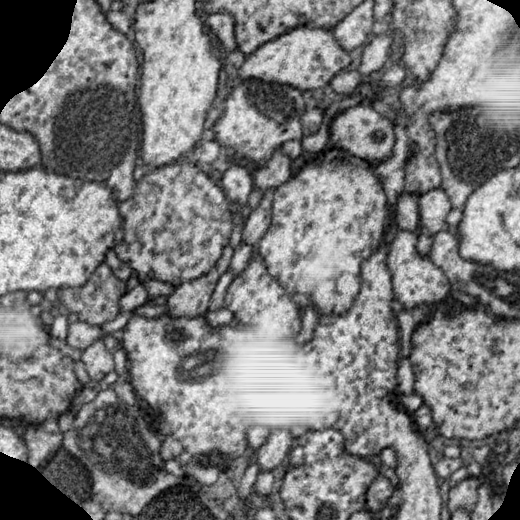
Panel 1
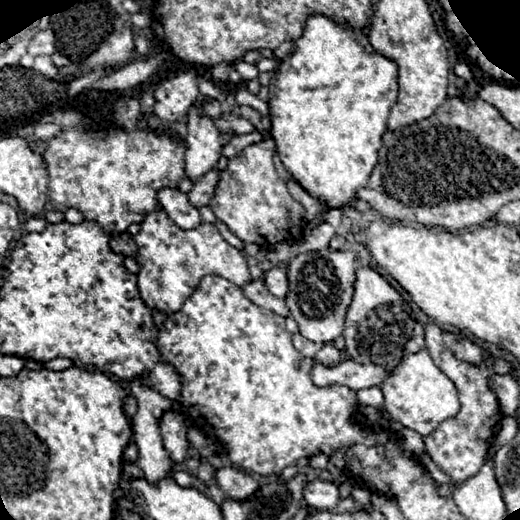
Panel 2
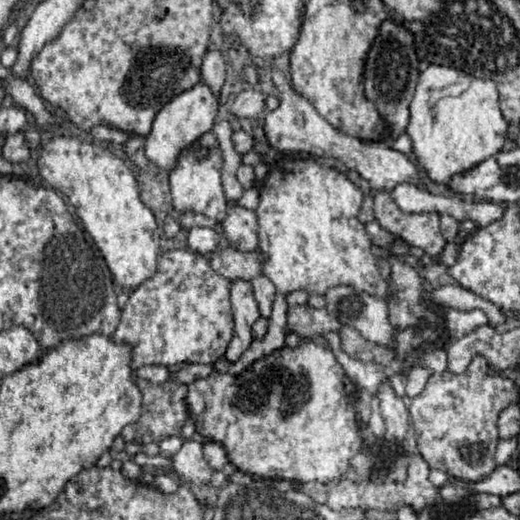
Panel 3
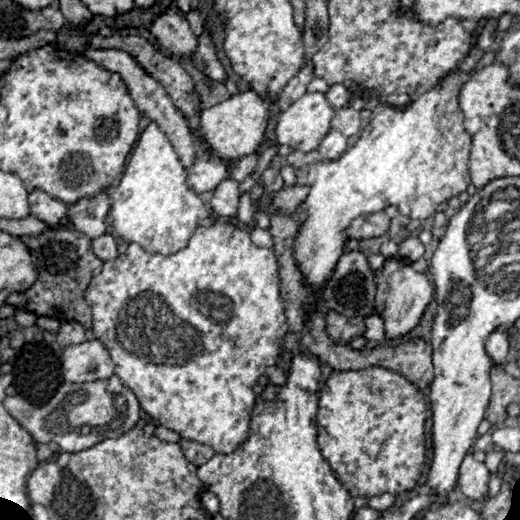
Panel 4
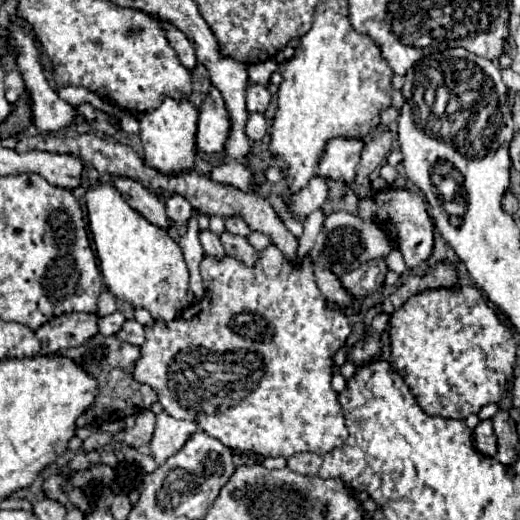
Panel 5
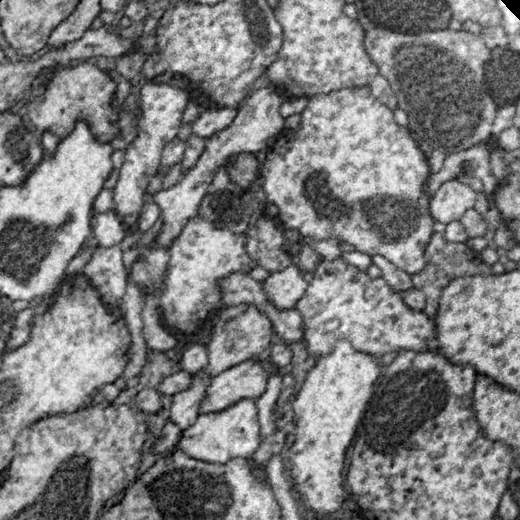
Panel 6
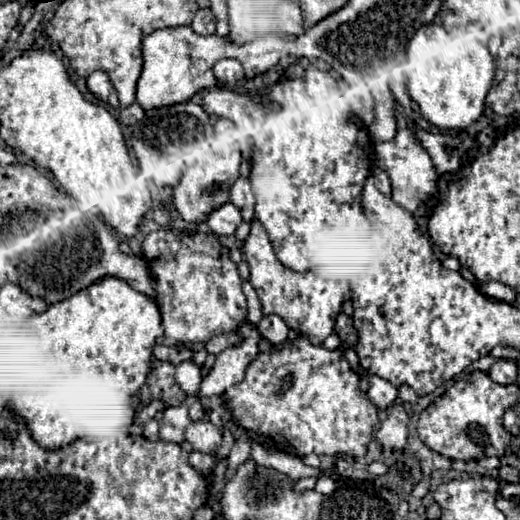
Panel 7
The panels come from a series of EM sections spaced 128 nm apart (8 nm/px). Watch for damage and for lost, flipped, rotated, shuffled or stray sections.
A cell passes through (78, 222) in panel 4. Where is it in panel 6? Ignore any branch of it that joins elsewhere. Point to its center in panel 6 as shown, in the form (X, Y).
(415, 299)

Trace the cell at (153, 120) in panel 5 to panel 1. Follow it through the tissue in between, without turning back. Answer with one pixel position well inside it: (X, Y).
(304, 58)

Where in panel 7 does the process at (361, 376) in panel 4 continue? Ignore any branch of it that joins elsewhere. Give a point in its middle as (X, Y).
(466, 424)

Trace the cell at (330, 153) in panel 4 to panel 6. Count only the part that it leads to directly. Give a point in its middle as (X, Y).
(193, 356)

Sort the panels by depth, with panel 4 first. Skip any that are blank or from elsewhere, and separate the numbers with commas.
4, 5, 6, 3, 1, 7, 2

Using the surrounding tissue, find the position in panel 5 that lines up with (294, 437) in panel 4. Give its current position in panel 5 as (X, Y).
(381, 393)

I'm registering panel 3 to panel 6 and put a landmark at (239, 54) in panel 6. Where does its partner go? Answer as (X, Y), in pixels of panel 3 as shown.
(441, 411)

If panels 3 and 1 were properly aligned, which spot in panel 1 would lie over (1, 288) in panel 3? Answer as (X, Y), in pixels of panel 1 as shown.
(38, 98)

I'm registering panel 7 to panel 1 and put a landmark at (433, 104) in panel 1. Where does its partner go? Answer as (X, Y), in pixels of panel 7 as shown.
(313, 35)

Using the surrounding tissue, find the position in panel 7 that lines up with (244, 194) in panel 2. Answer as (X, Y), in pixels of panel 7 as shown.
(215, 316)

